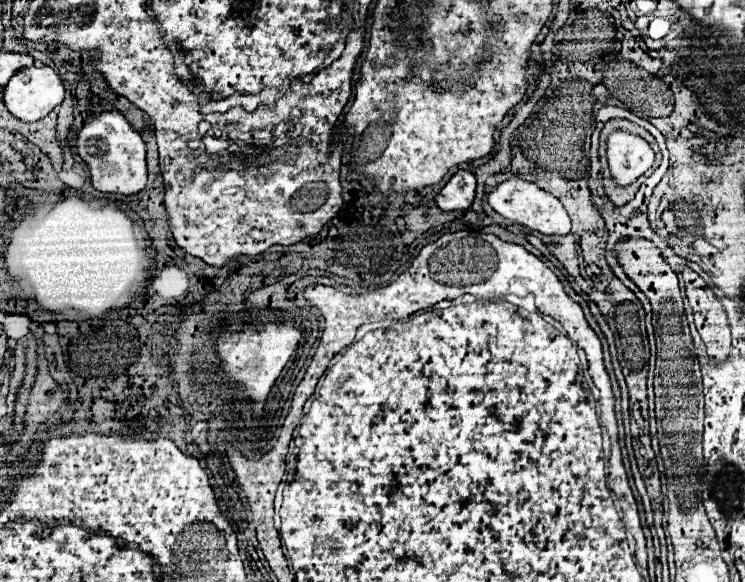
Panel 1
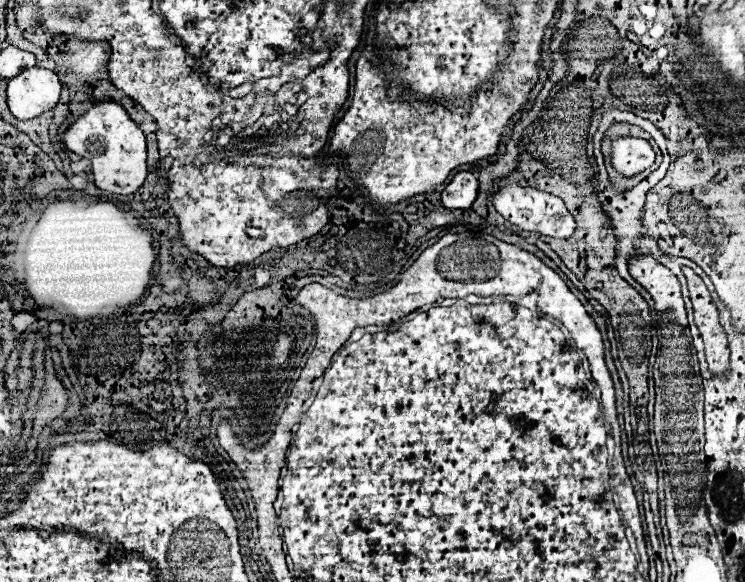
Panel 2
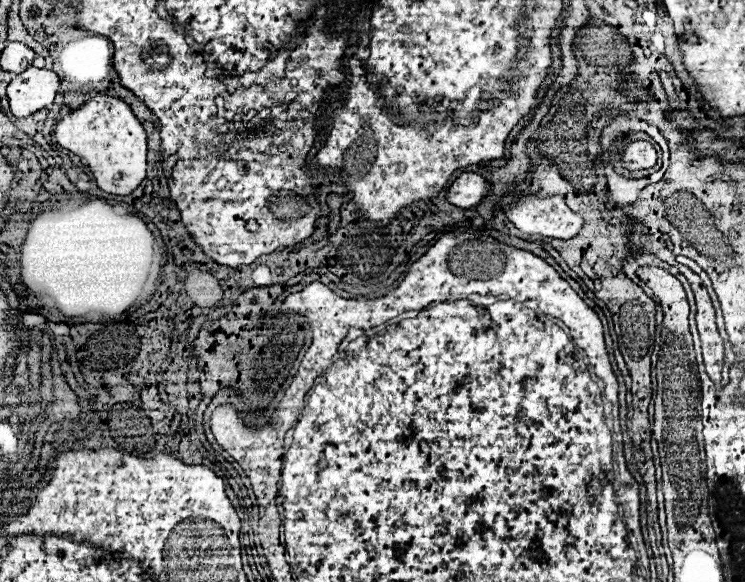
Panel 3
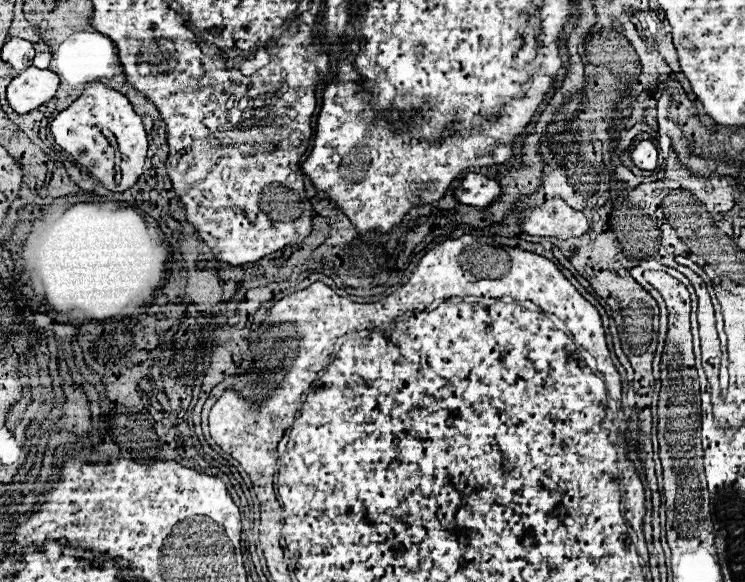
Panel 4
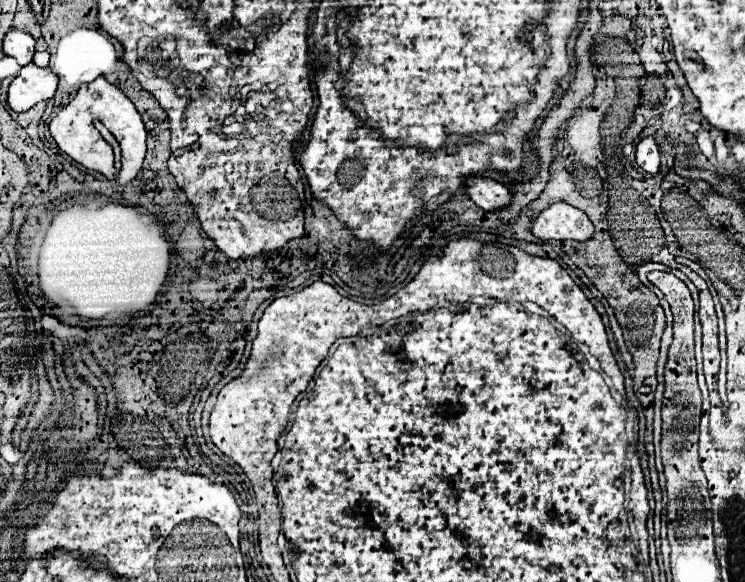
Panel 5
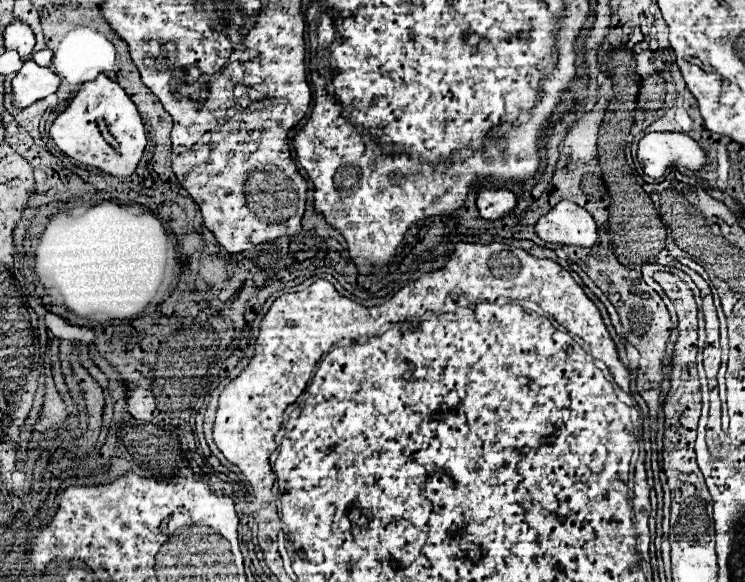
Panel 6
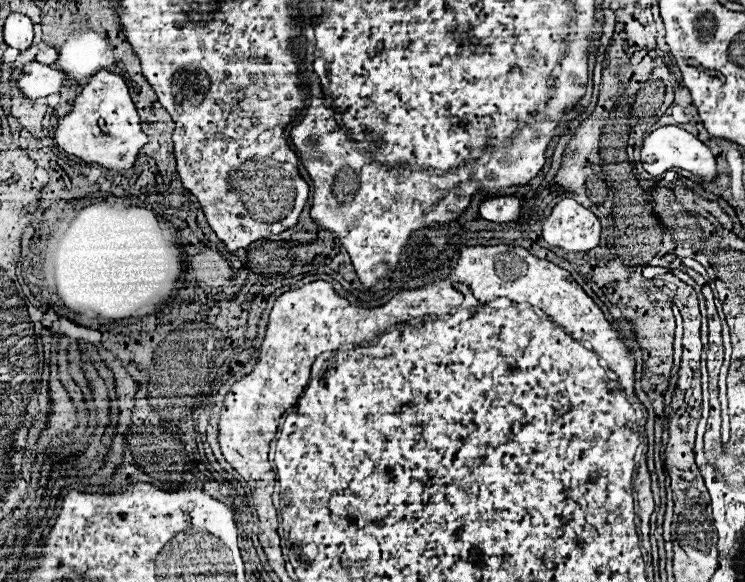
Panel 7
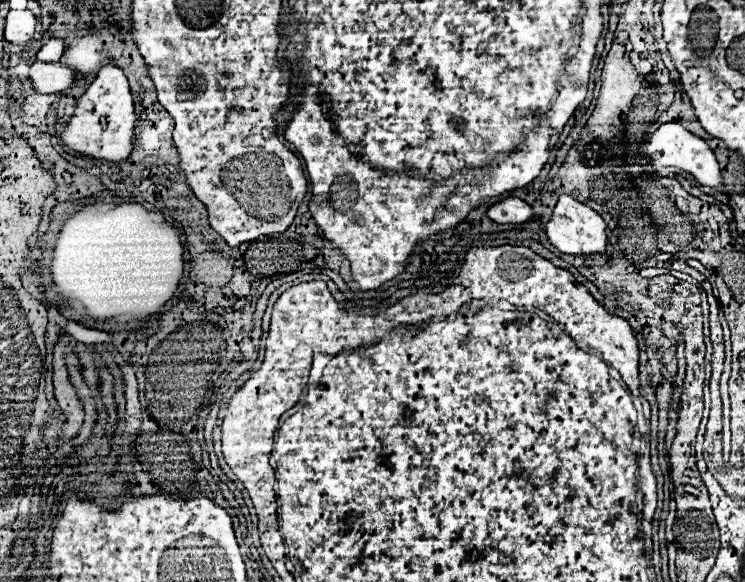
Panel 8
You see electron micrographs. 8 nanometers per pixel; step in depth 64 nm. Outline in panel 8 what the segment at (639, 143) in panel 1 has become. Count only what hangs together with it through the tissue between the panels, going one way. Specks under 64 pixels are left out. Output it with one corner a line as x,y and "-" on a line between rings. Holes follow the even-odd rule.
666,122
666,124
662,124
662,126
652,134
652,138
650,138
648,148
646,148
644,154
650,158
650,164
652,164
654,172
658,172
658,170
664,168
664,166
674,166
674,168
680,168
680,170
692,174
694,180
698,178
696,182
700,182
702,186
710,186
710,188
716,188
716,190
721,190
721,188
725,190
720,168
718,168
718,162
716,162
716,158
714,158
714,152
710,150
710,146
708,146
702,138
698,138
698,136
694,136
692,132
684,130
684,128
682,128
680,124
676,124
676,122

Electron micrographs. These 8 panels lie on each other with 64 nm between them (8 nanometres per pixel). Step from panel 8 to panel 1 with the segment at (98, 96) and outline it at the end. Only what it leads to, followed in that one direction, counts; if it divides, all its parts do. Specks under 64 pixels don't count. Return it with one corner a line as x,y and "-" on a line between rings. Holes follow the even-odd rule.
106,110
86,122
76,140
76,152
92,172
92,186
100,192
136,194
146,186
146,146
142,136
130,126
120,110

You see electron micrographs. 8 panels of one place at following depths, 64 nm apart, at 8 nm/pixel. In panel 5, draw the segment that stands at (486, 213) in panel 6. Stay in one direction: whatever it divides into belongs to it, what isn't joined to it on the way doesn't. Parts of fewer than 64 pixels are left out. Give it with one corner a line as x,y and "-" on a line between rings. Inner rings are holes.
470,178
466,182
466,194
478,208
486,212
504,210
512,202
510,190
488,178

